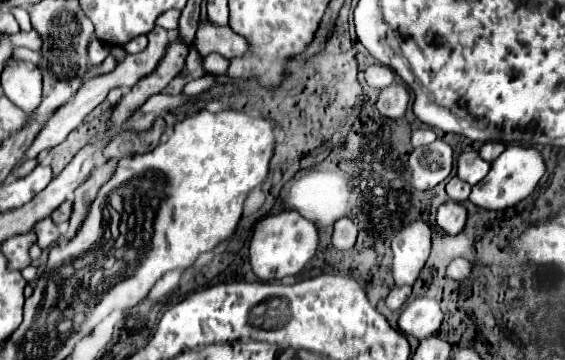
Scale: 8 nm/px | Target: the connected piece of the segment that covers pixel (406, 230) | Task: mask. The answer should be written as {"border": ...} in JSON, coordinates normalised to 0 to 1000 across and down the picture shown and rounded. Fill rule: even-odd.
{"border":[[[736,611],[729,622],[719,622],[715,633],[701,639],[694,661],[694,694],[697,694],[697,783],[701,794],[729,794],[750,744],[758,711],[761,711],[761,656],[765,639],[754,617]]]}

